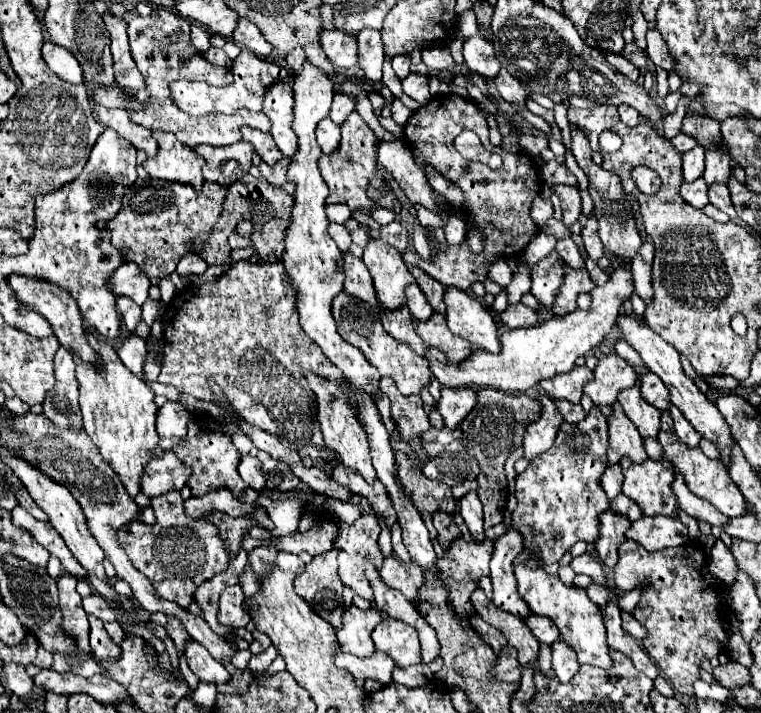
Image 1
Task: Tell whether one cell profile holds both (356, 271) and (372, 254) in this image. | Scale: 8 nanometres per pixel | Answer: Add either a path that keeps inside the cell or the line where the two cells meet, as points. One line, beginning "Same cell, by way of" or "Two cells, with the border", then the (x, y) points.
Two cells, with the border (362, 258), (363, 263), (365, 263), (371, 274), (372, 288), (375, 288), (376, 300), (379, 307), (384, 310)

